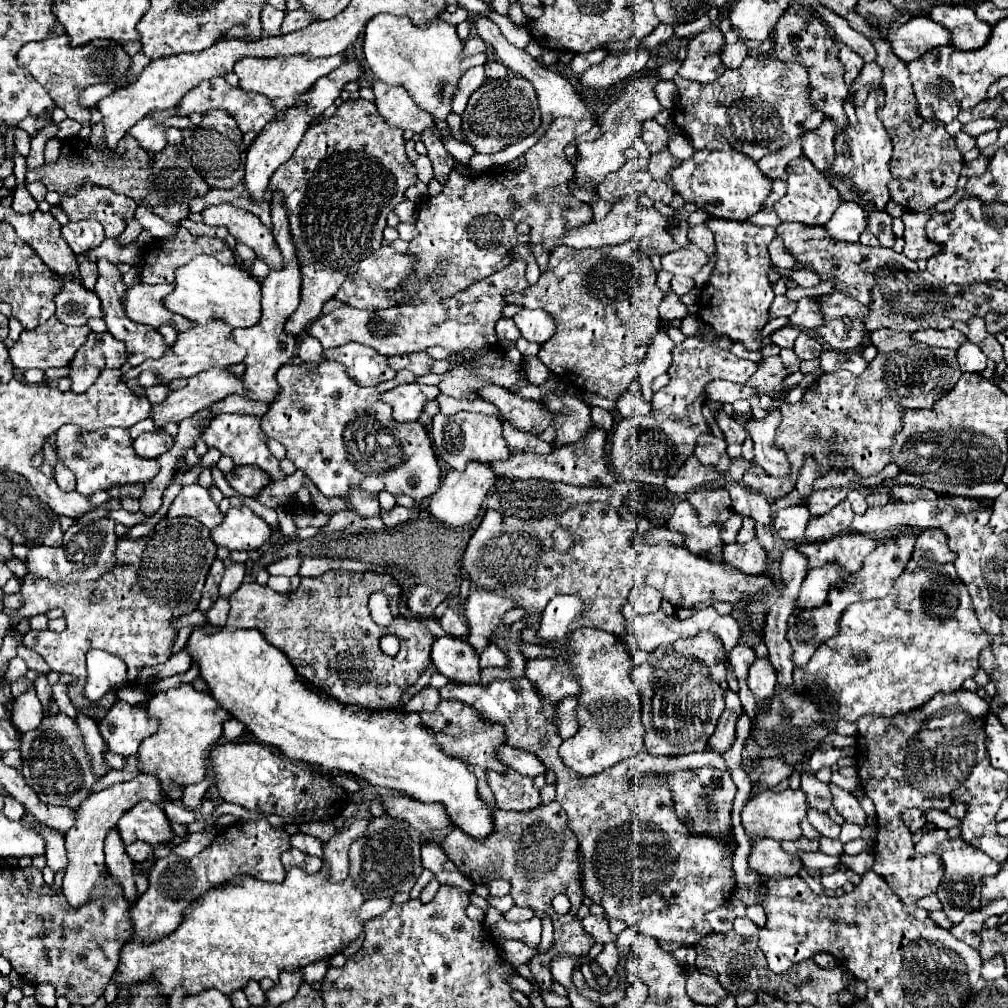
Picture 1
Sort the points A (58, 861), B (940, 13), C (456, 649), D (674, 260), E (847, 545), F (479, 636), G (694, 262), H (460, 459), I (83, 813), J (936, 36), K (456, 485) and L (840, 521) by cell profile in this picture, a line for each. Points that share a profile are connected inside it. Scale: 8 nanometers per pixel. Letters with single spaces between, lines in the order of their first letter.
A
B
C
D G
E
F
H
I
J
K
L

